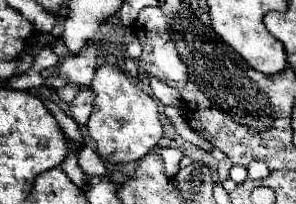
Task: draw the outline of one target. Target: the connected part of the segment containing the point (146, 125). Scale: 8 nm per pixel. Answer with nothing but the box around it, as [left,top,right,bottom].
[86,66,162,164]

